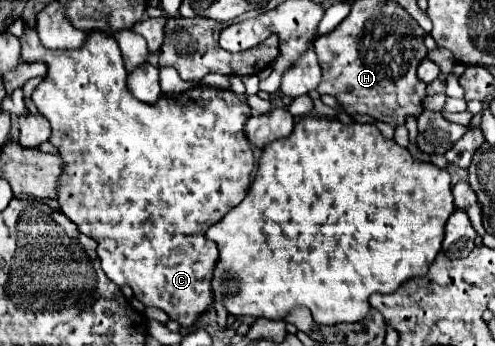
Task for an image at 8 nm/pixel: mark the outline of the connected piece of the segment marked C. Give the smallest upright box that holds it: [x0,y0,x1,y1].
[20,28,254,330]

